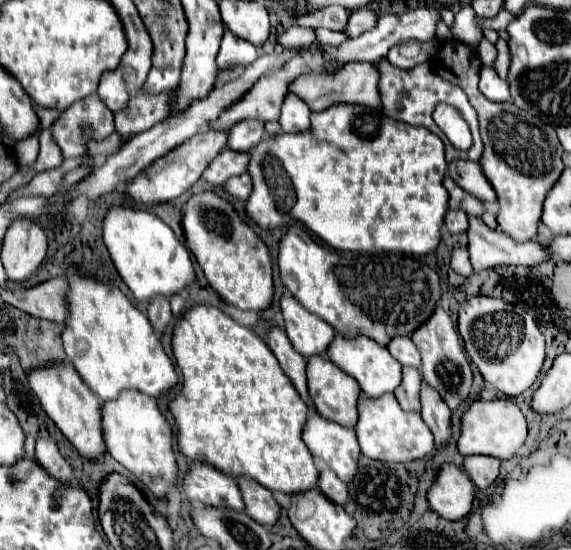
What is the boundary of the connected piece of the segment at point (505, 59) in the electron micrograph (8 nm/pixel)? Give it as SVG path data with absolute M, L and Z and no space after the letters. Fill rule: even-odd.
M499 39L499 41L497 41L497 51L499 51L499 55L497 55L493 68L496 70L499 77L507 79L511 63L511 53L507 51L507 41Z

